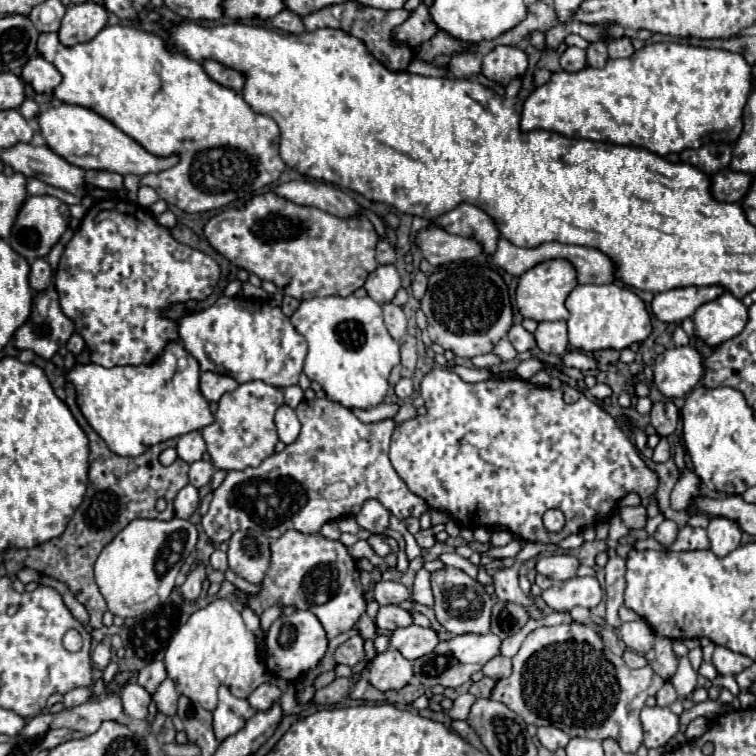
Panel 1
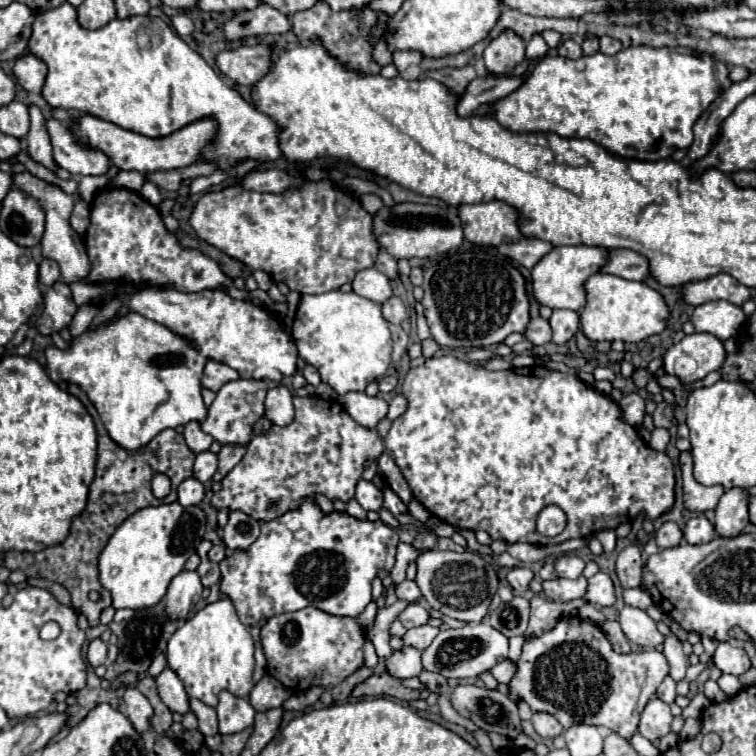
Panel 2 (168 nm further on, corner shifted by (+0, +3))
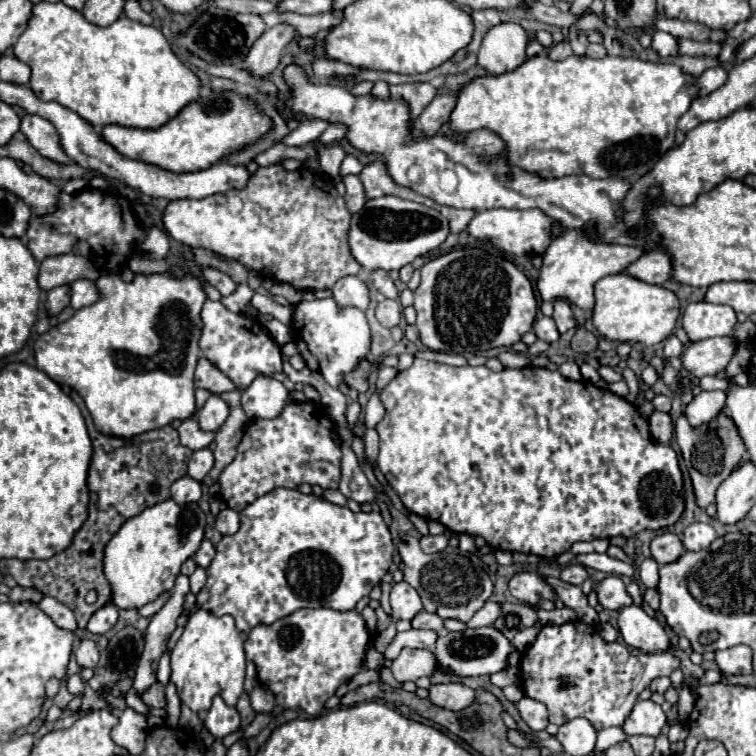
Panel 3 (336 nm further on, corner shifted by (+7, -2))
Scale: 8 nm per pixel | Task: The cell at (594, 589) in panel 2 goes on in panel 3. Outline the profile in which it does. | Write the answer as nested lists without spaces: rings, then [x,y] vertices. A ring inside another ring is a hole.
[[[607,576],[593,584],[597,592],[597,600],[605,610],[619,610],[623,606],[631,606],[631,598],[625,592],[625,584],[619,576]]]

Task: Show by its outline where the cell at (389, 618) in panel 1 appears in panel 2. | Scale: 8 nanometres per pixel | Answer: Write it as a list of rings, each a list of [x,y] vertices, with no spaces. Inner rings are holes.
[[[414,603],[414,605],[408,605],[404,611],[402,611],[402,615],[400,615],[400,621],[404,623],[404,627],[420,627],[420,625],[426,625],[428,621],[430,621],[430,613],[428,613],[428,609],[424,607],[424,605],[418,605],[418,603]]]

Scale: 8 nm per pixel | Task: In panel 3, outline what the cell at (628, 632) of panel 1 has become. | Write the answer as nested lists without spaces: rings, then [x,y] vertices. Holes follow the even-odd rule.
[[[633,604],[619,610],[617,626],[625,644],[641,652],[665,652],[669,648],[669,636],[665,628],[647,616],[645,610]]]

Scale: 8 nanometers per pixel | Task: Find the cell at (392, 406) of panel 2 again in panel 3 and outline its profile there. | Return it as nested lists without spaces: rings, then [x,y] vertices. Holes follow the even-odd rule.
[[[373,394],[371,400],[365,406],[365,418],[363,418],[363,422],[365,422],[367,428],[375,428],[383,420],[383,416],[385,416],[385,406],[381,404],[379,396]]]

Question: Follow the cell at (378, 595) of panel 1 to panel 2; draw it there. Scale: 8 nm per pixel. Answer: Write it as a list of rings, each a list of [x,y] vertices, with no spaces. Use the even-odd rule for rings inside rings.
[[[406,579],[404,583],[400,583],[396,587],[396,597],[406,601],[406,603],[414,603],[414,601],[418,601],[422,597],[422,593],[420,593],[420,589],[418,589],[418,585],[414,581]]]

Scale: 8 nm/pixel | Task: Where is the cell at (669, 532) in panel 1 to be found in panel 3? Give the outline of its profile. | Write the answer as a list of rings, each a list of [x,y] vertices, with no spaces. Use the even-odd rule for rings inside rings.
[[[663,532],[651,540],[651,556],[659,564],[669,564],[683,554],[683,542],[673,532]]]

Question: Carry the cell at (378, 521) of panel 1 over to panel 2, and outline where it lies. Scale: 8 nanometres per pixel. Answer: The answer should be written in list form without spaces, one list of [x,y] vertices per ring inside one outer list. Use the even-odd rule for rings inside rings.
[[[360,479],[356,485],[354,499],[366,509],[366,511],[378,511],[382,507],[382,491],[366,479]]]

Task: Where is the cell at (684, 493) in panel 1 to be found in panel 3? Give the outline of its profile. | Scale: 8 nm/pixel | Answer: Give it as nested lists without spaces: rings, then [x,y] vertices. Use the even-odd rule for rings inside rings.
[[[725,410],[717,420],[713,420],[711,424],[699,426],[699,428],[691,428],[687,418],[679,416],[679,420],[675,422],[675,436],[677,436],[677,444],[681,448],[683,460],[687,464],[691,482],[693,482],[695,502],[699,508],[707,508],[709,504],[715,502],[715,490],[719,488],[719,484],[733,472],[733,468],[739,464],[739,460],[747,456],[745,444],[733,424],[733,420],[729,418],[729,414]]]

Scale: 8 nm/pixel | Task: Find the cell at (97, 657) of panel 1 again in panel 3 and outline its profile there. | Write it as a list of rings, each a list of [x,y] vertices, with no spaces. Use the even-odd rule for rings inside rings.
[[[83,640],[81,646],[77,648],[75,652],[75,658],[77,658],[77,664],[81,668],[95,668],[97,662],[99,662],[99,650],[97,650],[97,644],[93,640]]]

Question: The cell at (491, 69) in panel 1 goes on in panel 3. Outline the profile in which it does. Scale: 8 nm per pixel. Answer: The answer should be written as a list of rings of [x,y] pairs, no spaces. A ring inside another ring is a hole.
[[[497,24],[487,32],[485,40],[481,42],[477,64],[495,76],[511,72],[525,62],[527,42],[527,32],[519,24]]]

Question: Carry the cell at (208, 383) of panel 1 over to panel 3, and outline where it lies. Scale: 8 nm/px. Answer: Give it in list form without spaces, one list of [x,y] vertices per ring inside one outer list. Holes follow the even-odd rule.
[[[199,358],[195,370],[195,386],[205,388],[211,394],[225,394],[235,390],[235,384],[221,370],[217,370],[207,358]]]

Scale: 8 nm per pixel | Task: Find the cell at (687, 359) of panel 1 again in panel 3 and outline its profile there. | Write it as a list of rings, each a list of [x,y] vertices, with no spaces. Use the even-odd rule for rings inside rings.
[[[705,338],[689,344],[689,348],[681,354],[681,364],[689,374],[703,378],[707,374],[719,374],[729,364],[733,354],[733,338]]]

